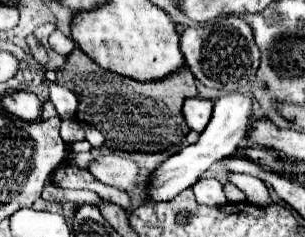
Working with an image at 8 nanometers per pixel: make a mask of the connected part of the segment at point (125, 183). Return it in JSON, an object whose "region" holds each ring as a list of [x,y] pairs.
{"region":[[[113,154],[99,156],[97,160],[91,160],[87,170],[103,184],[119,188],[119,190],[133,190],[135,188],[135,174],[139,172],[139,168],[133,160],[113,156]]]}

